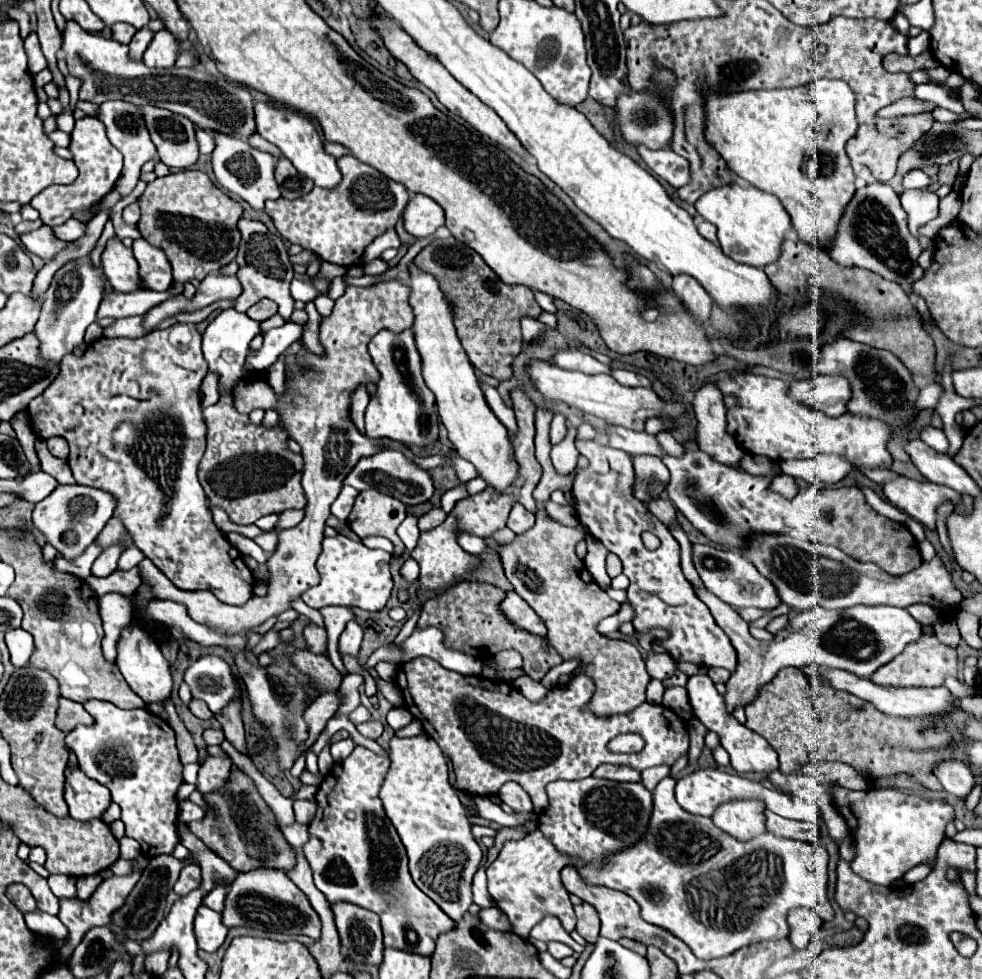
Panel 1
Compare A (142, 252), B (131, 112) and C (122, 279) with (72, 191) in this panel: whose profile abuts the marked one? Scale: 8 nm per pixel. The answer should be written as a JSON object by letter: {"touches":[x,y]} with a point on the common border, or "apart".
{"A":"apart","B":{"touches":[113,146]},"C":"apart"}

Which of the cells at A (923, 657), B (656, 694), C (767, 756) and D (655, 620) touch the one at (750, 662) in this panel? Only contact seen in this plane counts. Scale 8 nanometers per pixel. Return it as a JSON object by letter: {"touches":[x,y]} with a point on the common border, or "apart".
{"A":{"touches":[895,656]},"B":"apart","C":{"touches":[726,706]},"D":{"touches":[722,629]}}

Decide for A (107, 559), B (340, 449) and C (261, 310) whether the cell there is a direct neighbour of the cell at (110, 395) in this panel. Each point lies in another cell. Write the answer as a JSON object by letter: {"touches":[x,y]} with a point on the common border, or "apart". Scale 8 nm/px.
{"A":{"touches":[131,537]},"B":{"touches":[193,590]},"C":"apart"}

